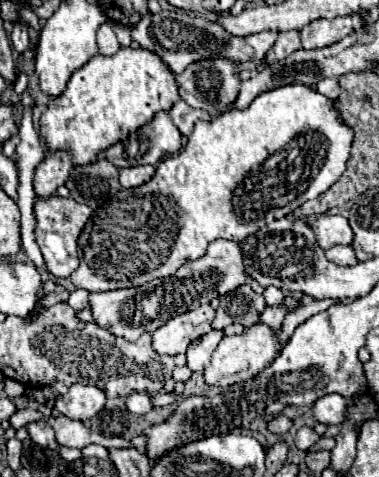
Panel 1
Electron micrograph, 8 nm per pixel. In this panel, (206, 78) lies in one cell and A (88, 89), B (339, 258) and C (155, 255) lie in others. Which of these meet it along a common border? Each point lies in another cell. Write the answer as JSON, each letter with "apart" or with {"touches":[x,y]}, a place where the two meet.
{"A":{"touches":[178,86]},"B":"apart","C":{"touches":[221,112]}}

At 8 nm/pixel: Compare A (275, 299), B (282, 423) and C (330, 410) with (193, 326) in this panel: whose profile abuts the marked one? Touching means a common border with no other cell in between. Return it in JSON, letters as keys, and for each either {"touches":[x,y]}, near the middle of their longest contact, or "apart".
{"A":"apart","B":"apart","C":"apart"}

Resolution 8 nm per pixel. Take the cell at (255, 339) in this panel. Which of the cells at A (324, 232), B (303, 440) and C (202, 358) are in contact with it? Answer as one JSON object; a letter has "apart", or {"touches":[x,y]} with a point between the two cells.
{"A":"apart","B":"apart","C":{"touches":[213,352]}}

